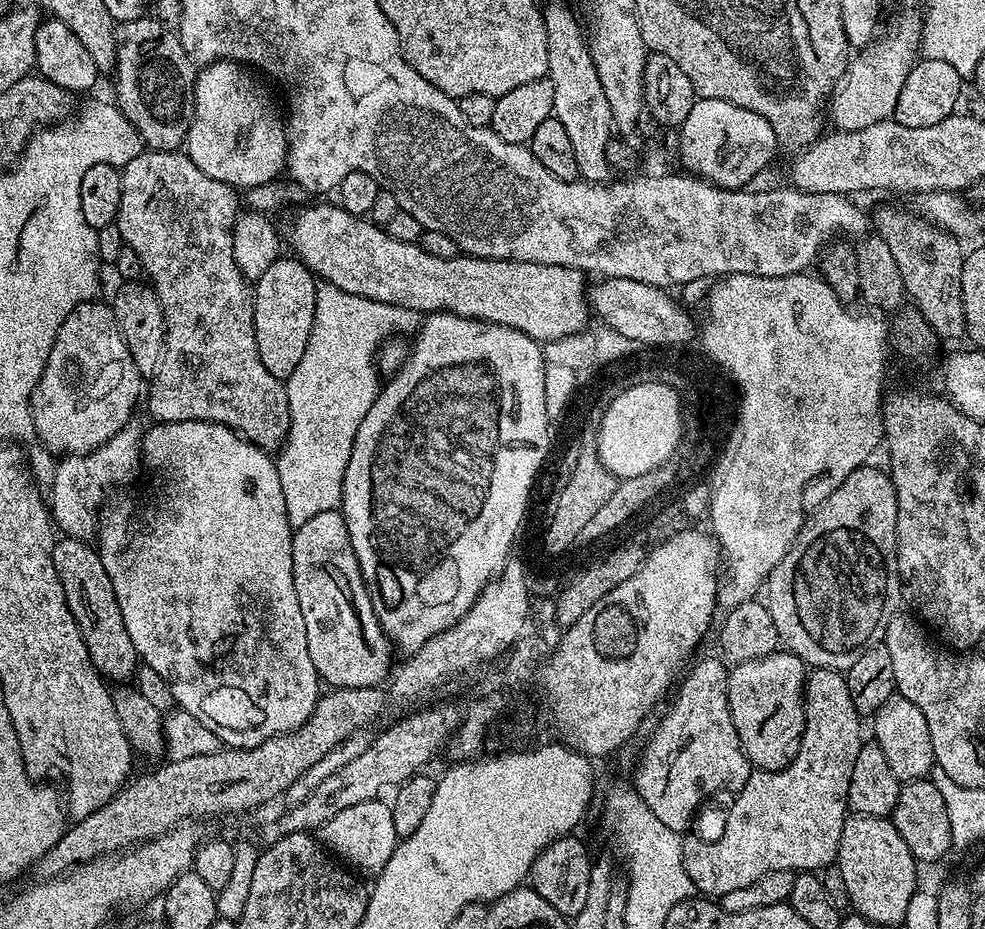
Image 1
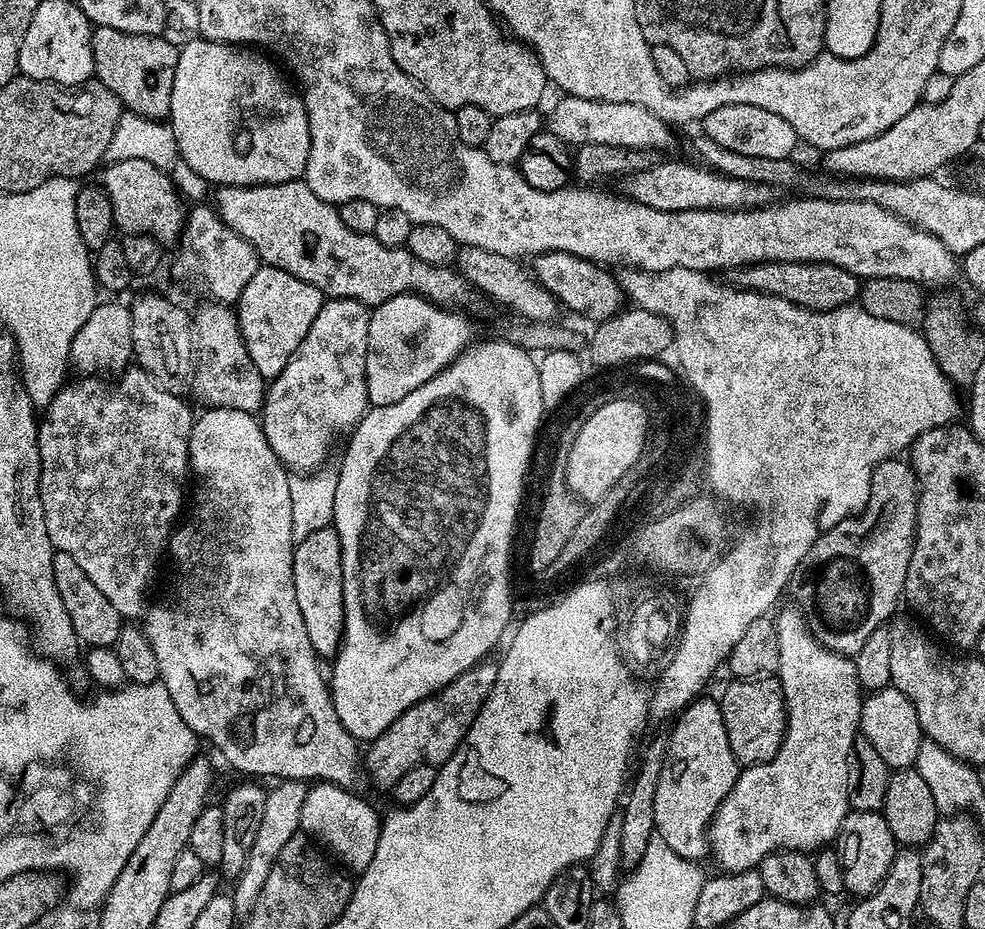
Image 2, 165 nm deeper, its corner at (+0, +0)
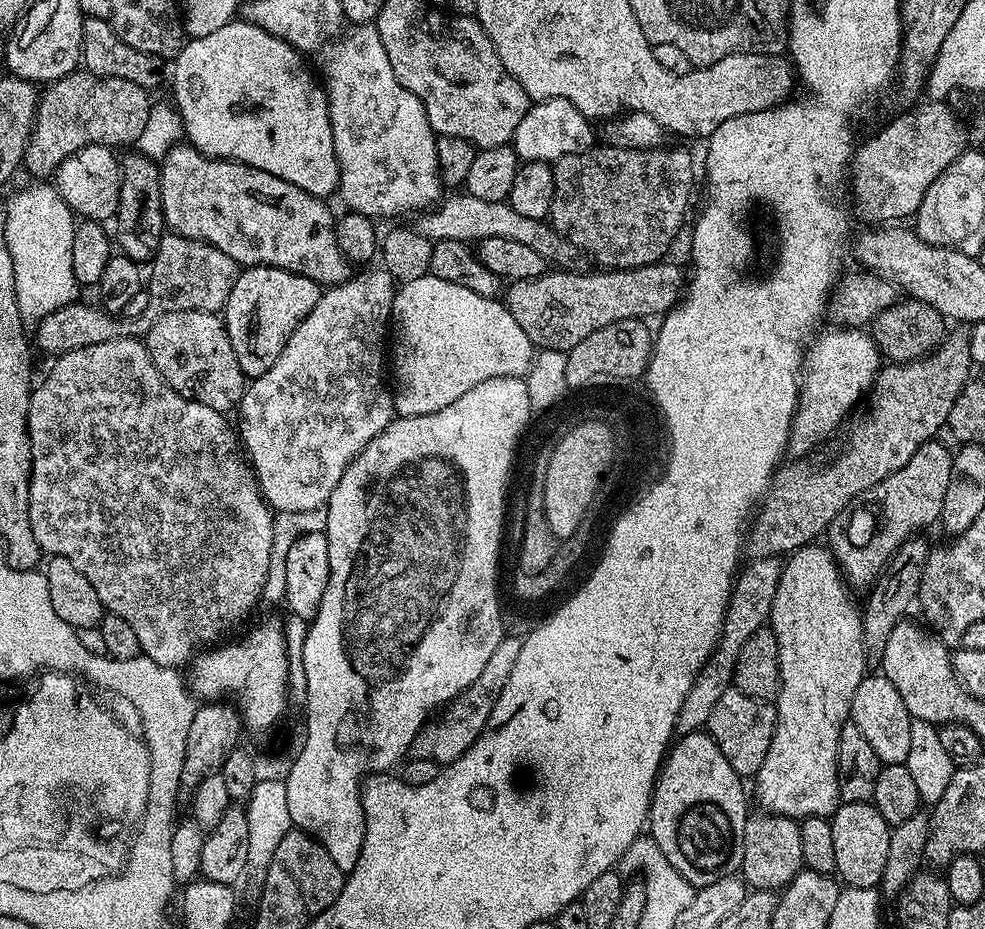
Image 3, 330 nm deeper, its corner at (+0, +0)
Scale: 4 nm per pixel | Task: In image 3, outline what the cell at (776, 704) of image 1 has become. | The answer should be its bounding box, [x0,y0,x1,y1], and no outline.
[706,686,776,778]

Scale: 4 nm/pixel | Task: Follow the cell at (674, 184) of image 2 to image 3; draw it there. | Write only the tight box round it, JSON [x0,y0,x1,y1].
[850,102,966,226]

